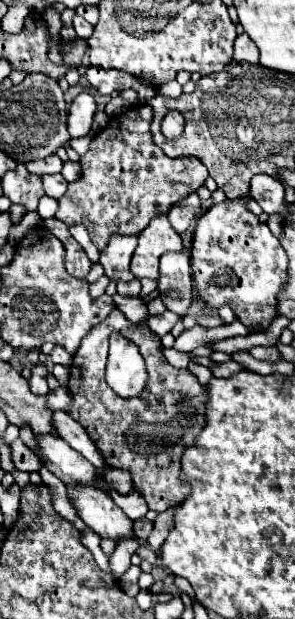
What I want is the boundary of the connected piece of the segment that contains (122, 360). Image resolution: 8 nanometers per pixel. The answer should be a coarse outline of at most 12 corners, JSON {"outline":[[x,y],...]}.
{"outline":[[113,335],[107,383],[119,397],[139,397],[147,367],[139,347]]}

